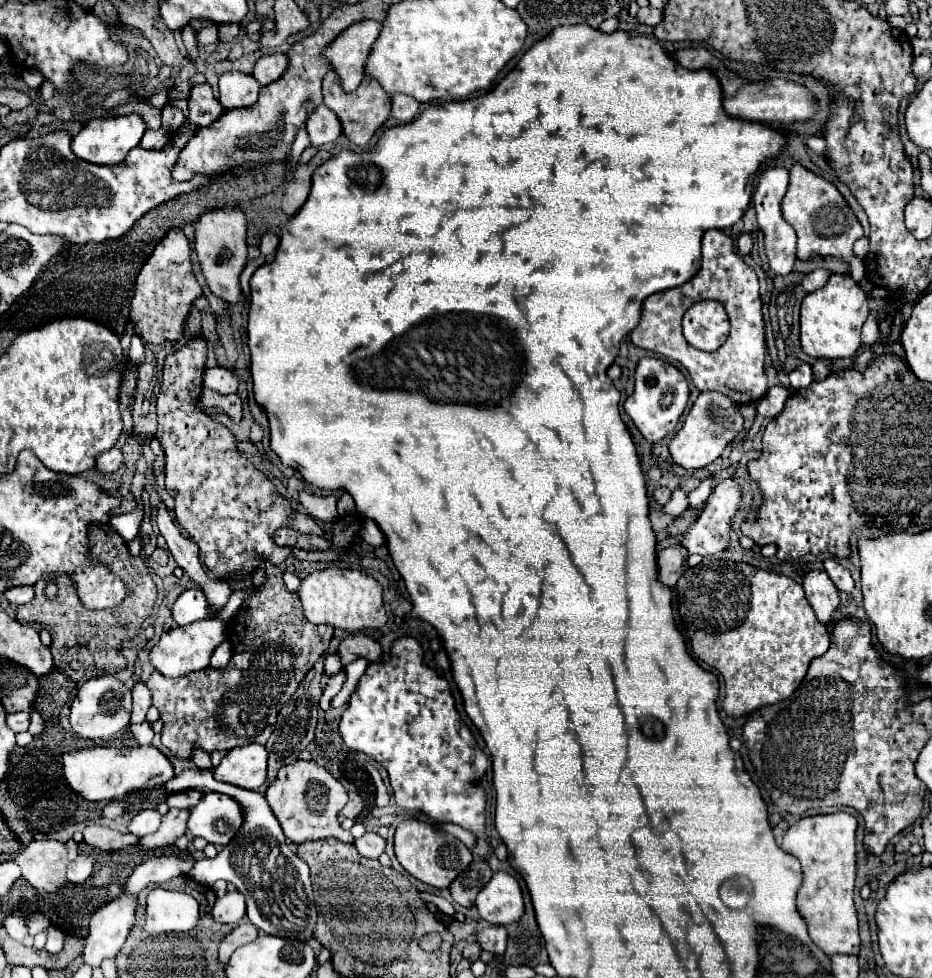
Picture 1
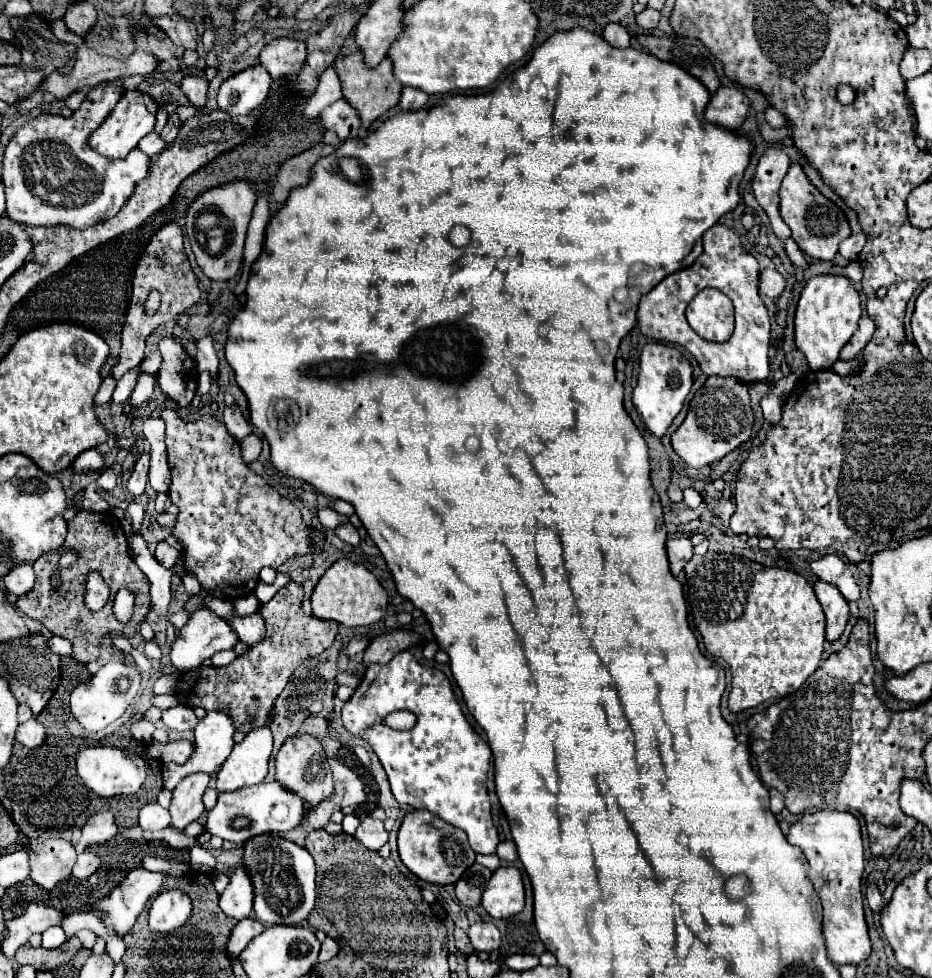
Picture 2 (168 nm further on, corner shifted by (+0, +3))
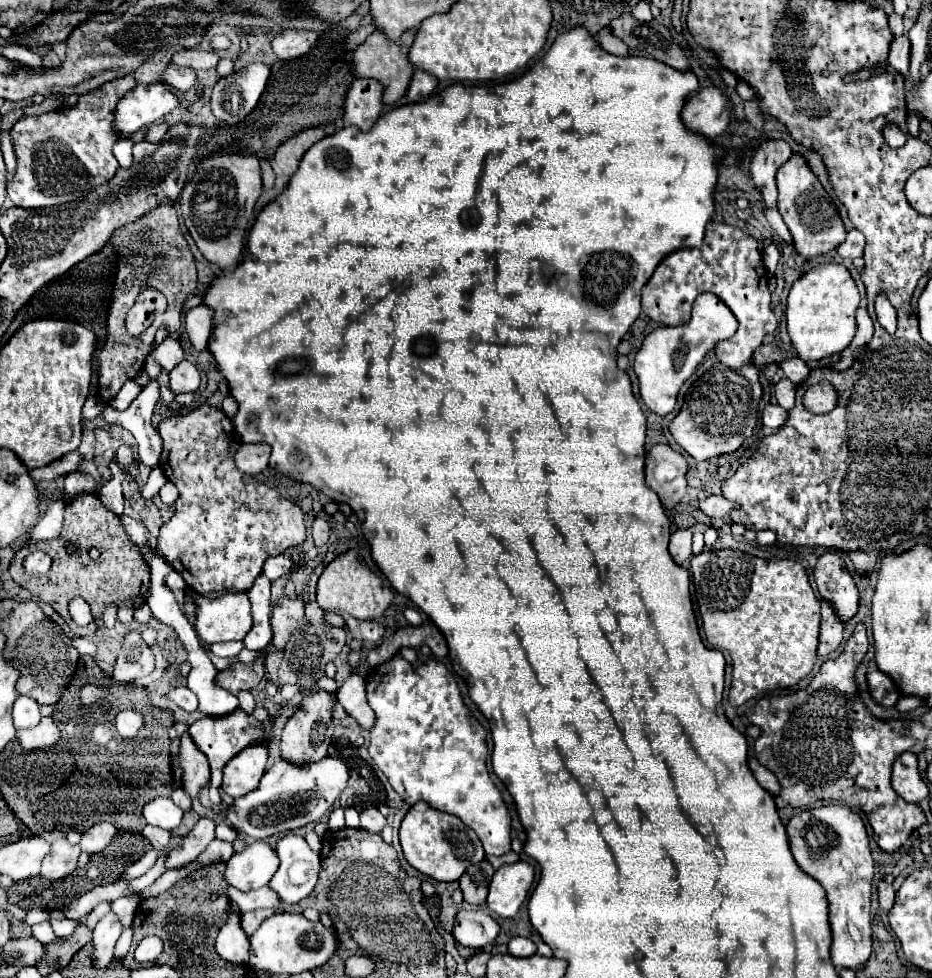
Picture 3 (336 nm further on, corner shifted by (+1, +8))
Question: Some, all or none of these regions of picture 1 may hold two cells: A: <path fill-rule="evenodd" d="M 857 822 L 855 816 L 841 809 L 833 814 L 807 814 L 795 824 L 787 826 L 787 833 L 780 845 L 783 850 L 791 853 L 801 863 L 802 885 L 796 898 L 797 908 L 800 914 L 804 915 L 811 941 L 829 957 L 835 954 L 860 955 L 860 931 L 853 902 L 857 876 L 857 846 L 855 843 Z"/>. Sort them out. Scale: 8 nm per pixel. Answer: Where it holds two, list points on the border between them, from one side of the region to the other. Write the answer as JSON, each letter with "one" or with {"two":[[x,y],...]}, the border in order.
{"A":"one"}

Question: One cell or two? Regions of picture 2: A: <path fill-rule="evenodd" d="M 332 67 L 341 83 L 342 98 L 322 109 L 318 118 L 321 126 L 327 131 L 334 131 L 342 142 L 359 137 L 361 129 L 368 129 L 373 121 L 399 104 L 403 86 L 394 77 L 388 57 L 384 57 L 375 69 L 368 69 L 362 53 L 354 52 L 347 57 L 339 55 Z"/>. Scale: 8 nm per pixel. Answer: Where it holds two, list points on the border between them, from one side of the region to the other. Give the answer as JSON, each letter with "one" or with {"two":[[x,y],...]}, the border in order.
{"A":{"two":[[342,97],[355,109],[361,128]]}}

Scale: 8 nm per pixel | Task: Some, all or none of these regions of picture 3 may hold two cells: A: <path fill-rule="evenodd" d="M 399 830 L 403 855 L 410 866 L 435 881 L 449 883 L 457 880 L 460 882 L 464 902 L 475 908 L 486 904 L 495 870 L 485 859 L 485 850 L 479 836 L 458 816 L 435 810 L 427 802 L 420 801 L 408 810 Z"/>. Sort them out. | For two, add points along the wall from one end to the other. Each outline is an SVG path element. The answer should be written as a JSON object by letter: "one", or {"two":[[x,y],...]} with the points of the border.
{"A":{"two":[[485,859],[471,865],[458,880]]}}

